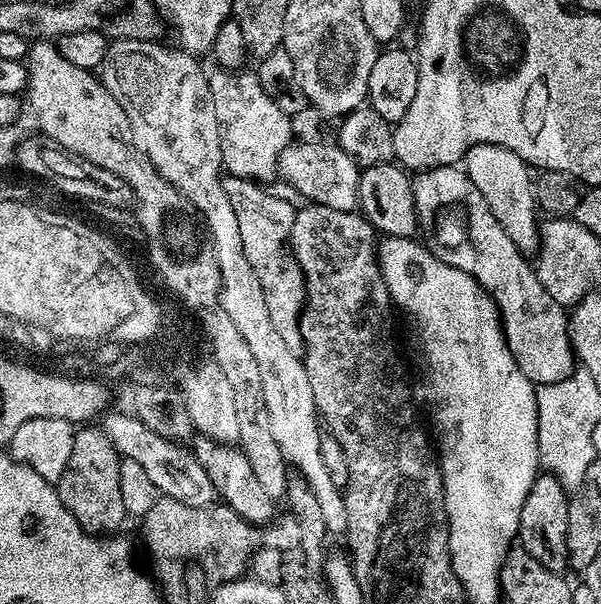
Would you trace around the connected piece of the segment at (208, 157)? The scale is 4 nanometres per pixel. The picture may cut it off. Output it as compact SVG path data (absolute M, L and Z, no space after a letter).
M115 39L100 68L100 80L128 115L138 147L147 155L160 177L184 196L200 216L205 234L210 234L208 243L222 278L220 310L232 317L232 325L240 329L240 337L248 341L248 349L252 349L252 357L256 357L256 365L260 365L264 405L268 405L268 417L272 417L272 437L276 437L287 464L293 470L295 467L298 470L295 472L312 489L320 505L320 513L324 513L327 532L331 536L341 536L348 521L346 500L340 488L332 485L328 469L324 469L324 457L320 453L323 436L320 416L306 364L299 352L284 345L280 333L276 333L276 325L272 325L272 317L268 317L260 277L256 277L256 269L252 269L252 265L248 265L248 257L244 257L240 225L222 188L224 168L220 129L216 125L216 105L207 72L202 72L201 65L194 60L197 58L191 52L171 47L153 39Z

